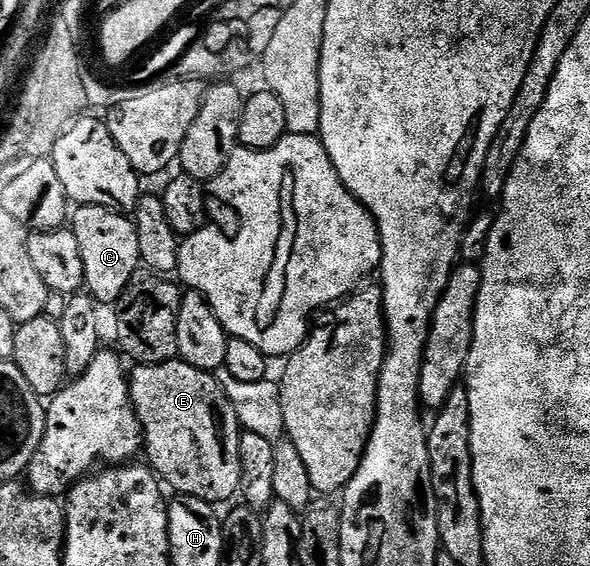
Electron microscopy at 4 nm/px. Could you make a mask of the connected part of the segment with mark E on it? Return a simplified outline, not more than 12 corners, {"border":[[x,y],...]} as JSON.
{"border":[[136,365],[147,464],[177,494],[240,493],[242,426],[211,372]]}

